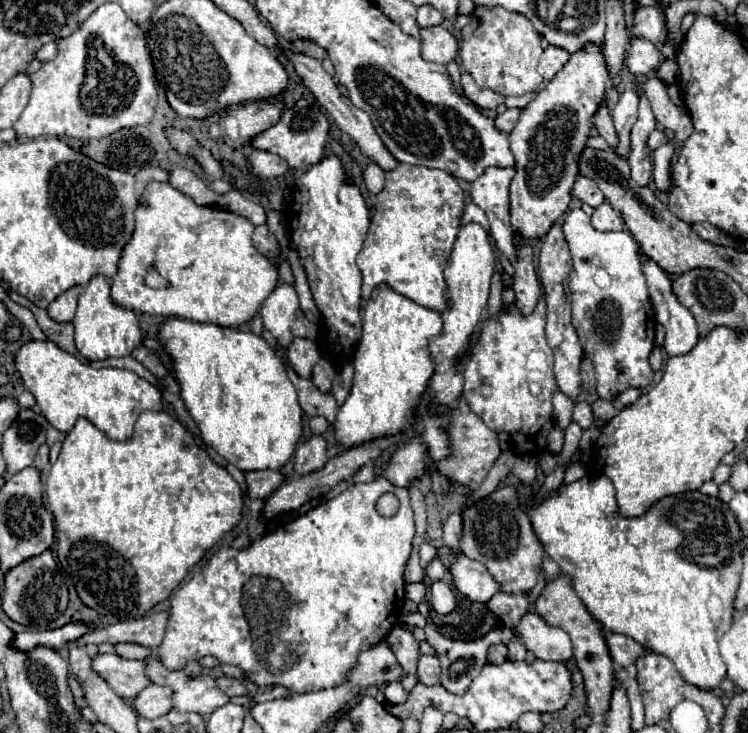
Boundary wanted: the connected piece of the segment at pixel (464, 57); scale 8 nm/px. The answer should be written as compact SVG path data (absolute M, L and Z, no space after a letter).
M477 7L471 23L461 29L459 55L461 65L473 75L479 87L489 87L499 93L503 89L505 97L539 91L543 87L543 77L537 73L537 63L543 55L541 35L519 13L505 11L503 7Z

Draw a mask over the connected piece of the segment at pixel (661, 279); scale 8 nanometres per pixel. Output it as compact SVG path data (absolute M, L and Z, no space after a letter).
M643 257L643 273L647 277L647 287L655 309L655 317L667 331L665 353L669 357L687 355L699 339L697 323L691 311L687 311L687 307L683 307L675 299L667 273L653 259Z

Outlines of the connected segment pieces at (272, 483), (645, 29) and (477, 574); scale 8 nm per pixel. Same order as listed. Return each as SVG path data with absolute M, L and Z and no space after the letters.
M271 469L245 473L245 479L247 479L247 487L249 487L247 495L251 499L267 499L283 483L281 471L271 471Z
M639 7L633 17L631 35L645 37L653 43L659 43L659 35L663 31L663 11L659 7Z
M459 555L453 561L451 575L453 575L455 587L459 589L459 593L467 595L471 601L487 603L493 595L501 593L499 583L493 579L487 567L479 561L467 559L465 555Z

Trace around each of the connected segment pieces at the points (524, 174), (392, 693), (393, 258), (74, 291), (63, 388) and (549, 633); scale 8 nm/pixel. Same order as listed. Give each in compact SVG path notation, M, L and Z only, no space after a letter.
M587 43L581 51L571 55L567 65L549 83L545 83L509 133L517 169L511 181L511 229L515 247L541 239L567 211L571 187L579 171L577 159L591 129L591 115L595 115L603 101L607 85L611 85L611 79L603 49Z
M393 681L393 683L389 683L389 685L385 687L385 699L389 699L393 705L405 703L407 697L409 697L409 693L407 693L397 681Z
M399 163L395 171L389 171L385 189L377 195L369 235L357 257L362 274L362 300L371 297L375 285L387 283L411 301L443 313L447 309L443 267L451 255L463 211L465 193L453 175L407 163Z
M75 285L75 287L67 289L65 293L61 293L61 295L49 305L49 309L47 309L49 317L51 317L53 321L57 321L57 323L67 323L67 321L71 321L73 315L75 315L77 299L79 299L81 291L83 291L83 287L81 287L81 285Z
M43 339L43 341L27 341L21 345L21 349L15 355L15 367L21 373L23 385L29 393L33 393L43 417L59 431L67 433L71 431L71 427L75 425L75 421L79 417L89 419L91 423L95 423L95 427L99 427L107 437L111 439L129 439L135 419L139 417L141 411L159 411L161 409L161 391L151 385L149 381L141 379L139 375L135 375L129 369L117 369L117 367L91 367L87 363L83 363L79 357L63 351L61 347L57 347L57 343L53 343L51 339Z
M527 613L513 627L513 635L539 659L569 661L573 657L571 639L559 627L549 627L537 613Z

